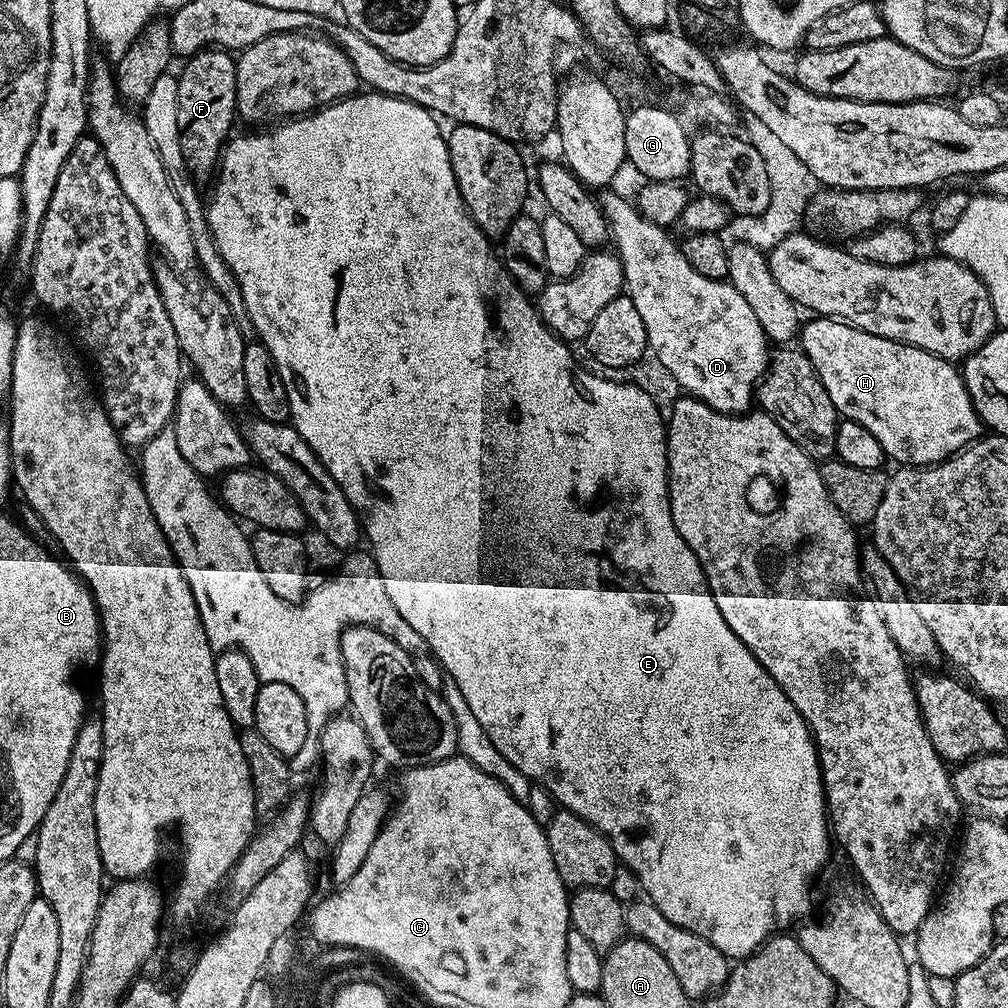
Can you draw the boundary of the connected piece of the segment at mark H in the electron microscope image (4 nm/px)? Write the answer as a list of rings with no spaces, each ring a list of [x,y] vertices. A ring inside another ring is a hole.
[[[812,318],[812,321],[805,323],[800,329],[798,337],[799,347],[810,358],[810,362],[814,366],[816,376],[822,382],[822,386],[826,386],[826,394],[830,394],[830,402],[834,402],[837,413],[845,420],[853,420],[862,426],[866,426],[866,430],[870,430],[870,434],[874,434],[874,438],[878,438],[878,442],[882,446],[885,457],[892,456],[900,466],[935,466],[941,464],[943,460],[948,460],[957,452],[964,451],[969,444],[976,443],[982,436],[982,425],[980,415],[974,410],[970,394],[964,385],[963,375],[958,371],[957,365],[950,360],[944,360],[940,356],[930,354],[921,348],[915,348],[909,344],[899,344],[897,340],[887,340],[881,336],[875,336],[869,332],[863,332],[852,327],[851,324],[845,324],[839,320],[831,318]]]

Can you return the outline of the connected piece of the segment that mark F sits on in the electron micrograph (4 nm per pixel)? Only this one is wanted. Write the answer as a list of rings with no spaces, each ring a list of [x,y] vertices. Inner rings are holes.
[[[201,49],[190,56],[183,64],[184,68],[181,72],[177,73],[177,123],[178,132],[180,138],[180,150],[182,150],[182,156],[186,162],[186,169],[188,169],[192,178],[195,181],[202,182],[202,180],[209,180],[215,175],[217,168],[219,167],[219,162],[222,158],[223,149],[225,147],[226,141],[229,139],[231,133],[232,122],[236,120],[236,100],[237,100],[237,90],[236,90],[236,62],[235,57],[228,53],[225,49]]]

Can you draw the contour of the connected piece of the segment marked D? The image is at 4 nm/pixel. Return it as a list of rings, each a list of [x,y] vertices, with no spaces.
[[[601,191],[598,203],[610,229],[611,243],[616,243],[614,251],[624,267],[626,294],[642,317],[642,326],[646,326],[651,355],[656,355],[657,362],[684,387],[687,395],[706,402],[716,412],[743,414],[749,411],[754,404],[756,386],[768,371],[770,359],[770,341],[762,326],[758,326],[754,310],[750,310],[746,298],[742,298],[732,284],[698,274],[680,253],[677,241],[672,241],[663,227],[641,215],[629,197],[627,200],[612,191]]]

